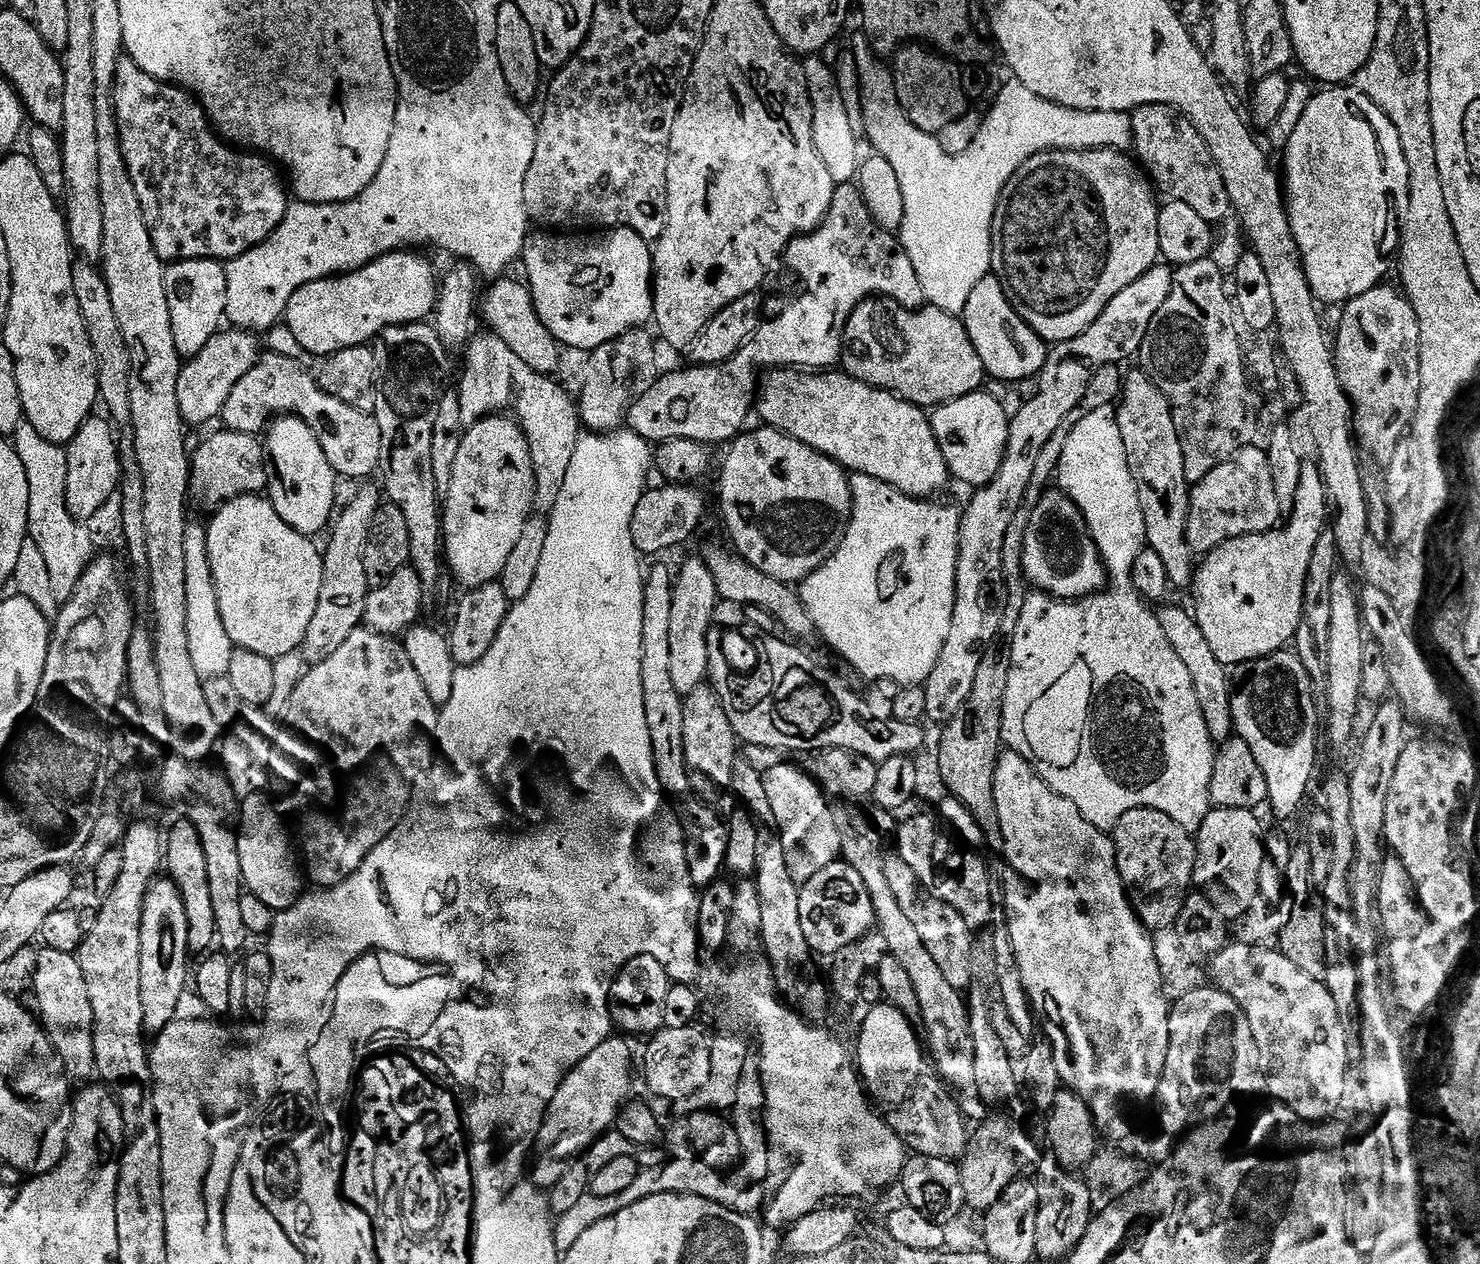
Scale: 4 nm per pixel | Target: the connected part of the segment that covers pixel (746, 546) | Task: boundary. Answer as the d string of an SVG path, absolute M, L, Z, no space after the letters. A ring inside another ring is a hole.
M759 427L741 432L727 445L728 453L720 468L720 512L732 539L731 547L742 559L758 566L762 574L796 586L838 550L852 520L852 481L846 469L829 456L776 428Z

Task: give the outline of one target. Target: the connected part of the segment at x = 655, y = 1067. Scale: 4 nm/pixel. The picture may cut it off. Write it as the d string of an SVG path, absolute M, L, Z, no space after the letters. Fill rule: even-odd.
M663 1027L647 1041L648 1049L644 1052L644 1080L656 1096L675 1102L690 1098L694 1090L699 1090L710 1078L709 1037L699 1032L699 1027L666 1028Z

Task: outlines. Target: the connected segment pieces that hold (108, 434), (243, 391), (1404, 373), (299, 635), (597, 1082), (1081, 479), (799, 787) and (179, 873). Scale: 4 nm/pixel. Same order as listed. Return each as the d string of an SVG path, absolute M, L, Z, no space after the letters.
M93 414L66 445L66 506L75 520L88 522L104 508L108 499L117 495L121 484L120 458L114 428L103 415Z
M265 351L256 365L246 374L242 374L238 386L230 390L230 398L226 398L226 406L220 411L219 419L224 420L223 427L230 432L241 432L256 436L263 433L273 420L282 416L297 416L318 438L330 466L341 477L349 476L355 482L363 481L371 472L375 473L380 466L380 455L382 454L382 430L378 430L378 422L375 415L358 410L354 406L346 406L338 398L326 394L320 388L320 381L315 375L308 373L305 365L294 362L290 358L282 358L282 354L274 354Z
M1377 286L1366 294L1343 305L1340 329L1334 332L1334 355L1336 369L1344 387L1344 393L1352 402L1351 426L1359 447L1364 448L1380 463L1386 466L1401 451L1400 439L1405 439L1420 397L1420 327L1414 308L1399 287Z
M263 495L239 496L225 502L221 508L211 513L212 521L207 521L208 554L210 570L213 572L213 582L217 590L218 609L221 610L222 623L226 628L226 634L233 641L236 648L254 650L254 654L262 654L262 658L276 660L280 655L288 654L299 649L301 642L306 638L306 630L310 630L310 618L314 618L314 610L318 610L318 594L322 594L322 570L324 569L324 557L321 549L316 548L315 539L303 536L298 530L294 530L282 518L278 518L278 510L274 510L271 500Z
M616 1039L604 1040L598 1050L590 1050L578 1066L565 1074L564 1081L558 1086L558 1094L554 1094L536 1135L534 1159L530 1164L530 1179L537 1188L549 1190L554 1187L568 1168L567 1160L586 1151L607 1128L611 1129L621 1108L629 1103L632 1088L628 1085L628 1075L632 1072L632 1052L626 1041Z
M1115 407L1096 409L1083 418L1082 422L1078 422L1078 426L1074 426L1070 438L1066 438L1066 450L1062 450L1062 462L1056 468L1054 480L1059 491L1065 492L1083 514L1088 534L1099 548L1101 556L1111 557L1112 548L1139 550L1147 545L1146 522L1142 514L1136 483L1128 465L1126 446L1122 442L1122 430L1116 421Z
M776 764L764 772L766 794L770 797L774 818L778 818L782 846L786 850L786 866L797 882L812 878L823 867L841 859L838 826L832 817L832 808L824 801L824 792L815 784L817 781L809 776L792 764Z
M180 818L180 821L166 832L164 845L164 864L167 875L178 886L182 902L186 906L186 926L188 927L189 953L204 954L217 943L213 903L210 902L209 874L206 870L205 851L202 838L191 821Z

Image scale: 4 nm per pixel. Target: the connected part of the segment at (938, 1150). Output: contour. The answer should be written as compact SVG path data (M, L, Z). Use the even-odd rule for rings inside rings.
M935 1075L927 1076L923 1077L922 1083L903 1104L895 1105L891 1109L892 1117L889 1115L886 1122L896 1131L898 1138L902 1138L909 1153L959 1161L968 1145L970 1128L964 1125L964 1116L960 1113L955 1098L951 1096L953 1093L946 1087L944 1080Z

